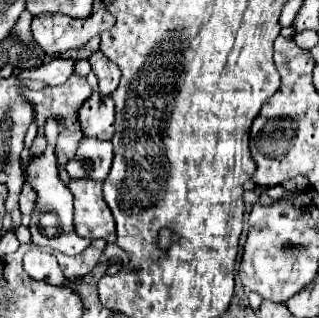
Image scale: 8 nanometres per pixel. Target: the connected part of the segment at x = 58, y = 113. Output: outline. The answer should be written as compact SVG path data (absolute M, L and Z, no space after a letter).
M72 75L64 85L58 85L58 87L46 87L42 91L30 91L22 87L22 91L24 91L24 97L30 99L36 107L36 121L38 121L40 133L48 117L52 119L62 117L64 131L70 133L70 139L72 137L78 137L78 141L82 139L82 131L76 123L76 111L92 93L84 77Z

